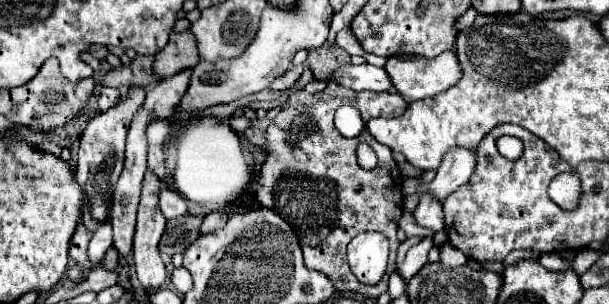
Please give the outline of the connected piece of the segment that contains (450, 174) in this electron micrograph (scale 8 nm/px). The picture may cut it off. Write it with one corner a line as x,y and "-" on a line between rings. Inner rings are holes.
452,147
444,155
432,183
420,184
415,178
407,178
402,184
402,191
405,195
428,192
432,193
436,199
444,201
452,191
456,191
460,185
470,181
470,177
476,171
476,159
478,159
476,149

